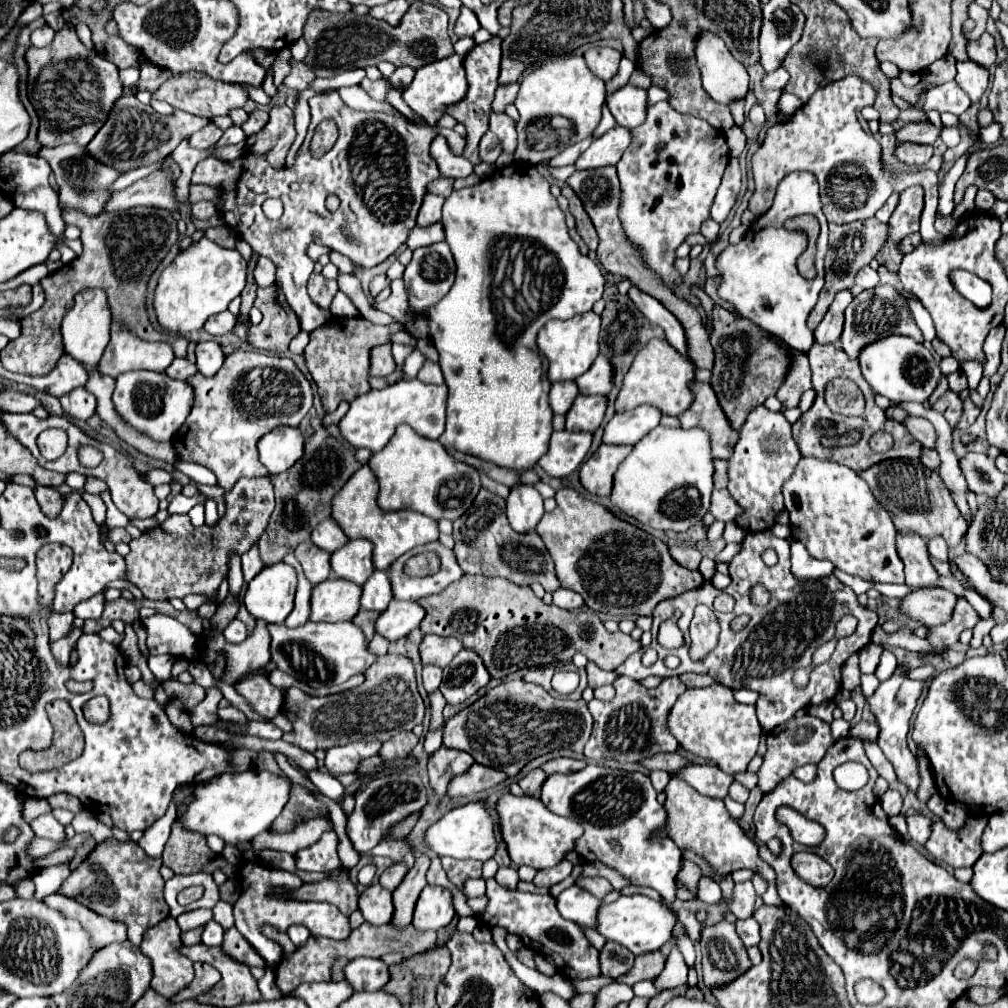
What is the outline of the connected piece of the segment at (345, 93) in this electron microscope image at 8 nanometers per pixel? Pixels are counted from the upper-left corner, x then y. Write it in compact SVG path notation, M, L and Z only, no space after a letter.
M350 86L350 88L340 88L338 90L340 98L354 110L376 110L376 112L388 112L388 110L394 110L388 102L376 102L372 100L360 86Z

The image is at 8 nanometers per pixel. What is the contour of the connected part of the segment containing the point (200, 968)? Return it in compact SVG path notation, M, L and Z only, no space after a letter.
M196 962L194 964L194 972L196 972L194 980L184 990L180 990L178 994L174 994L168 1000L170 1004L176 1004L176 1002L182 1002L182 1000L190 1000L194 996L200 996L200 994L212 990L220 982L220 972L214 966L206 964L206 962Z

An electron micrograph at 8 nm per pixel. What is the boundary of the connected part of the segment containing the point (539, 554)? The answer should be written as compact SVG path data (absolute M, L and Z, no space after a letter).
M486 488L478 492L472 506L454 522L454 542L454 554L464 574L500 576L518 586L530 586L532 582L538 582L546 592L560 588L552 558L548 558L548 552L544 550L544 542L534 530L524 534L512 530L506 518L504 498Z

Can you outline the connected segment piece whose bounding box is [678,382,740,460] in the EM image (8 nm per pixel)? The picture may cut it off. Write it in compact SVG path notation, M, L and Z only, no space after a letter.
M694 382L692 390L696 394L696 402L690 406L690 410L686 410L684 414L678 416L682 422L682 428L700 426L700 428L708 430L710 440L712 440L712 456L720 458L720 460L728 460L740 438L738 430L734 430L730 426L710 384Z

